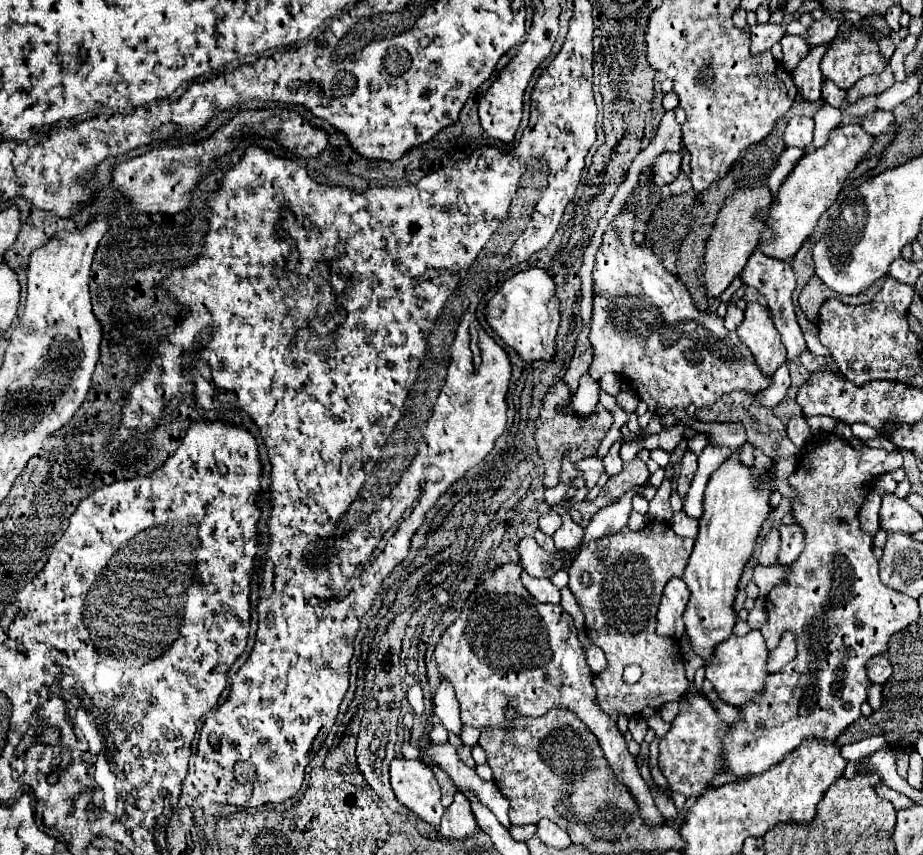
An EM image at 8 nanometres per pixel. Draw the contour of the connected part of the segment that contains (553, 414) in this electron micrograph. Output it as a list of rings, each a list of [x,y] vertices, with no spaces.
[[[559,380],[555,382],[549,392],[543,398],[543,408],[541,414],[535,422],[535,442],[537,442],[537,452],[543,460],[543,486],[545,488],[553,488],[559,484],[559,470],[561,470],[561,460],[565,454],[569,454],[571,462],[577,462],[581,458],[593,456],[601,444],[601,440],[605,438],[605,434],[609,432],[613,424],[613,414],[597,404],[595,412],[589,416],[579,416],[571,410],[571,392],[569,386]]]

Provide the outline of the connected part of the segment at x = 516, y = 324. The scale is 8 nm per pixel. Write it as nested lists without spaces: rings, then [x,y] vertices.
[[[527,268],[513,276],[509,276],[503,286],[495,292],[495,296],[489,300],[489,304],[483,310],[489,326],[493,332],[509,346],[513,348],[525,362],[529,360],[549,360],[555,354],[555,334],[559,328],[559,300],[555,296],[555,282],[549,278],[549,274],[541,268]]]

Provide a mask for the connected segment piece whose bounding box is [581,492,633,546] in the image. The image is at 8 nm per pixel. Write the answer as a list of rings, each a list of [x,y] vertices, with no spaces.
[[[627,492],[615,504],[599,510],[593,516],[591,524],[585,528],[585,536],[583,536],[581,546],[595,540],[595,538],[613,534],[615,530],[621,530],[623,526],[627,526],[627,520],[631,514],[631,498],[633,498],[633,492]]]

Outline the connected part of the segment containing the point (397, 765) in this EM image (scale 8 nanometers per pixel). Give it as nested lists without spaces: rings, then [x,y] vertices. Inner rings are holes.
[[[391,760],[391,788],[401,804],[415,812],[425,822],[439,826],[443,816],[441,792],[435,774],[419,760]]]

